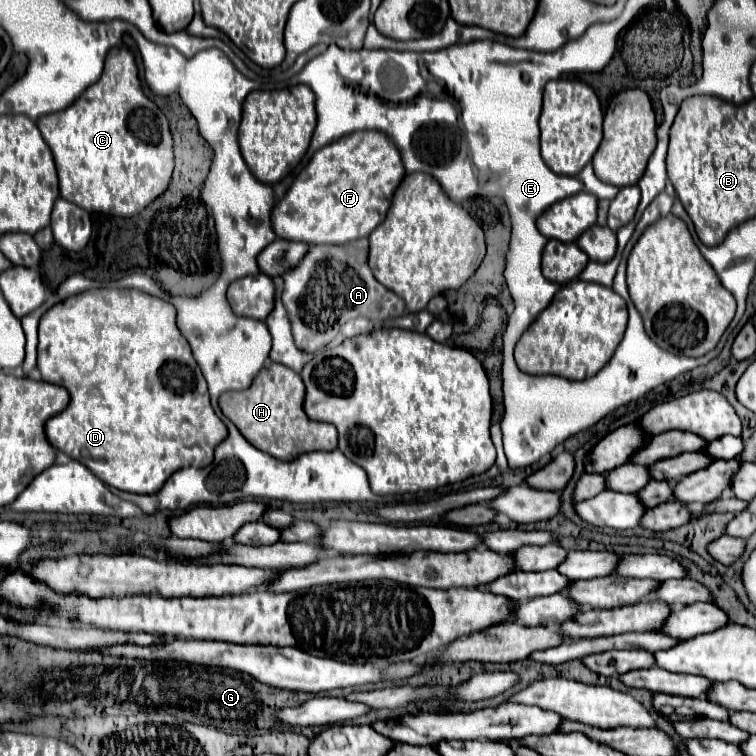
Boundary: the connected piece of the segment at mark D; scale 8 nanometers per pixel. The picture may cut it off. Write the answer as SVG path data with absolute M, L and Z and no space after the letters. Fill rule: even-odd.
M134 272L140 276L148 276L148 292L138 290L138 288L126 288L124 280L128 276L123 276L119 280L114 281L110 287L102 287L97 289L86 290L82 294L70 296L68 300L56 304L54 308L50 308L42 320L40 320L40 328L38 328L38 370L42 372L42 378L46 382L52 384L60 384L70 392L70 404L64 412L56 414L54 418L48 420L46 424L46 436L50 440L50 444L68 454L70 458L76 458L80 462L84 462L104 484L118 488L118 490L126 490L126 492L134 492L134 494L156 494L166 478L170 478L176 470L182 468L204 468L208 464L212 464L214 460L214 448L228 436L228 428L224 426L224 422L216 416L212 404L210 404L210 394L208 394L208 386L206 380L200 372L200 366L196 364L192 350L188 346L188 340L184 336L180 336L178 326L176 326L176 308L169 302L168 296L160 288L153 277L146 272Z

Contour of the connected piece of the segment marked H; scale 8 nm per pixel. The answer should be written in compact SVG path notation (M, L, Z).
M270 364L260 370L250 388L242 392L224 392L220 396L220 410L230 418L244 438L262 452L278 460L294 460L304 452L334 450L338 446L338 432L332 424L314 422L304 412L304 382L298 372L284 364Z

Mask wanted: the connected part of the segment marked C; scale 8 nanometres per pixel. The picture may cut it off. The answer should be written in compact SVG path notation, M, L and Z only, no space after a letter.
M112 48L100 80L66 110L40 118L38 128L56 160L60 196L88 212L130 218L168 188L174 170L170 124L142 92L136 60L126 48Z

